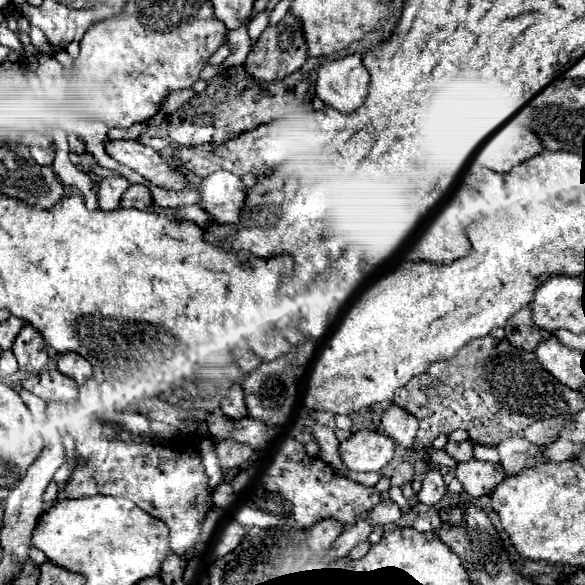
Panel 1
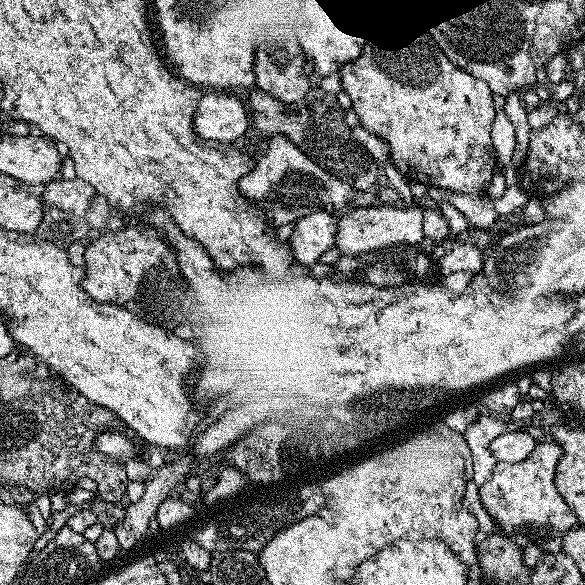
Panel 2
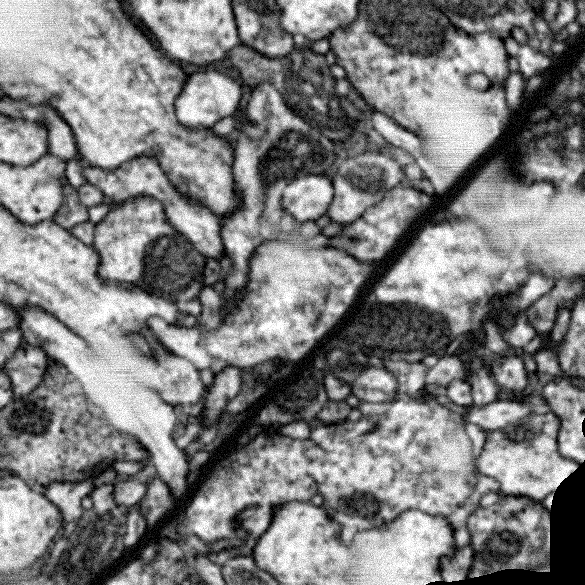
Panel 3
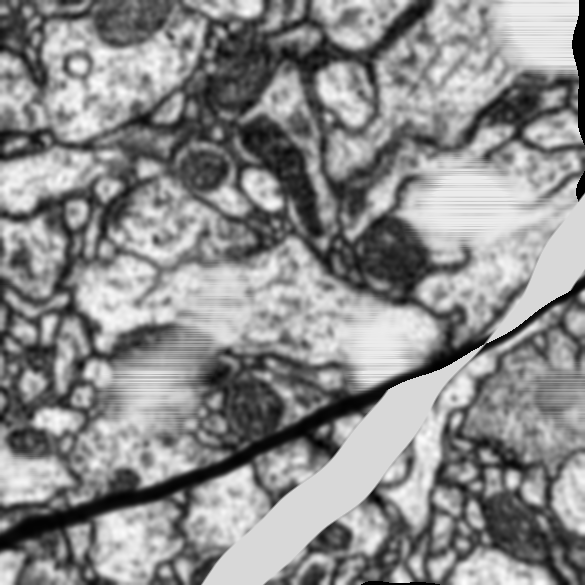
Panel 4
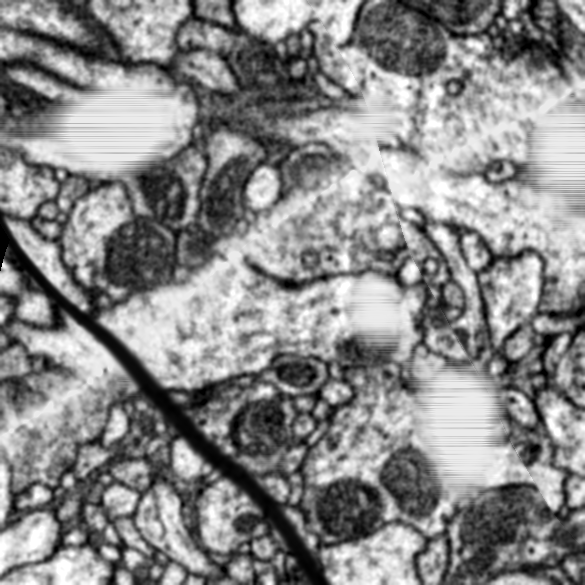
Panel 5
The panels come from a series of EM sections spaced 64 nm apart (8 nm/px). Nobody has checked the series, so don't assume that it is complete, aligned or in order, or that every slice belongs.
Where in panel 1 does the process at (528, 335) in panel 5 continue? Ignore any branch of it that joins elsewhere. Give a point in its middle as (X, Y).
(6, 334)

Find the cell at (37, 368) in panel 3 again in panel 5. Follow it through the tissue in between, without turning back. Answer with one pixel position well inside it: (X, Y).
(13, 363)

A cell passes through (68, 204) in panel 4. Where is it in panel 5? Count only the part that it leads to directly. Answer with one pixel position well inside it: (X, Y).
(478, 258)

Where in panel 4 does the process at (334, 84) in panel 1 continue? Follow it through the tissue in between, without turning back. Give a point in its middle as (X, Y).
(345, 87)

